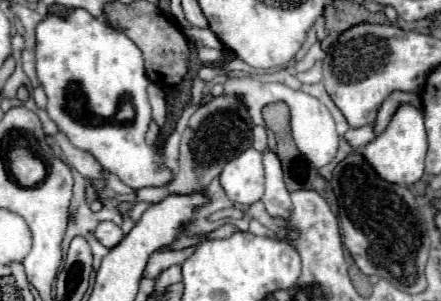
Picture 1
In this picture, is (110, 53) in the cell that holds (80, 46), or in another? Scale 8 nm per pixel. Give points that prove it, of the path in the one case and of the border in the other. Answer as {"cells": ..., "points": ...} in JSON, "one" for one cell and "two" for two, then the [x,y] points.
{"cells":"one","points":[[95,46]]}

